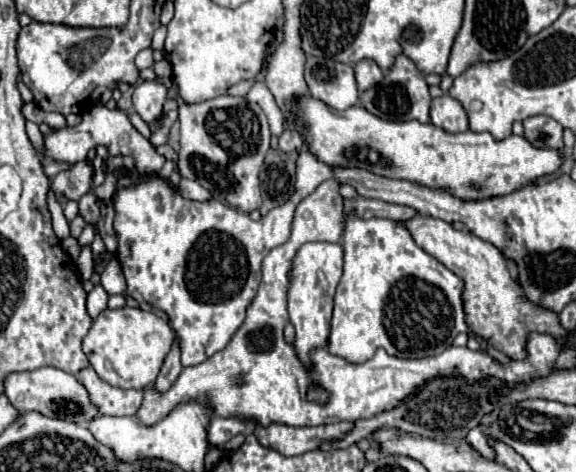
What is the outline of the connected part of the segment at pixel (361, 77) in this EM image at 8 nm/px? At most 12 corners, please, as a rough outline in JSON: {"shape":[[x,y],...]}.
{"shape":[[374,60],[354,66],[358,90],[368,90],[384,78]]}

